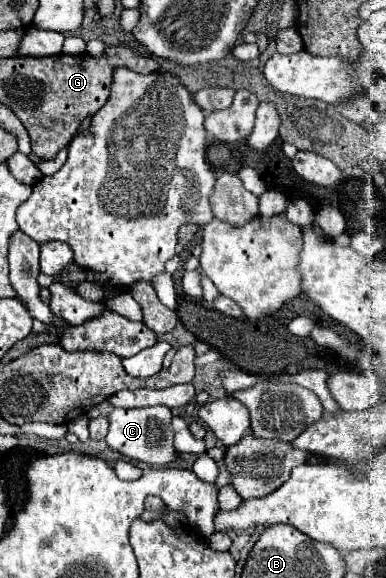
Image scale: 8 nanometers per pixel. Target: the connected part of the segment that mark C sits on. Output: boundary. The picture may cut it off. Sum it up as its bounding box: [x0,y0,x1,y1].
[87,402,179,466]

